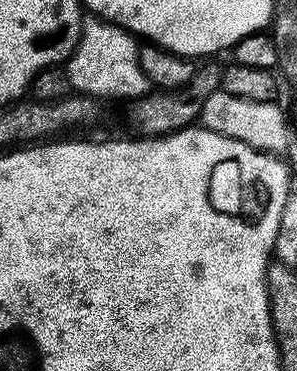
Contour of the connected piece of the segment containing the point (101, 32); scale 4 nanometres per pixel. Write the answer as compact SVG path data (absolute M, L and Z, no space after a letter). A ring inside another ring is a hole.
M100 16L86 17L81 23L81 39L77 41L77 46L67 59L70 87L82 95L92 95L98 100L106 100L105 98L129 98L128 100L144 98L150 93L151 83L139 61L139 46L136 46L133 41L135 38L130 31Z

